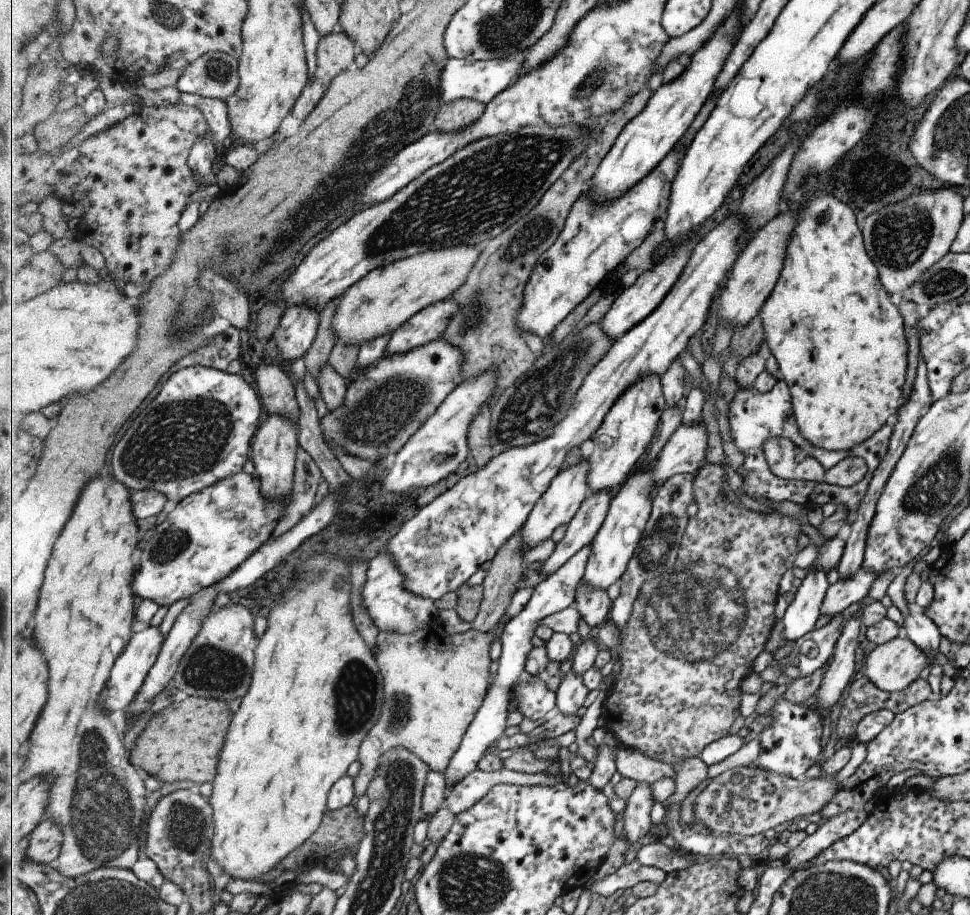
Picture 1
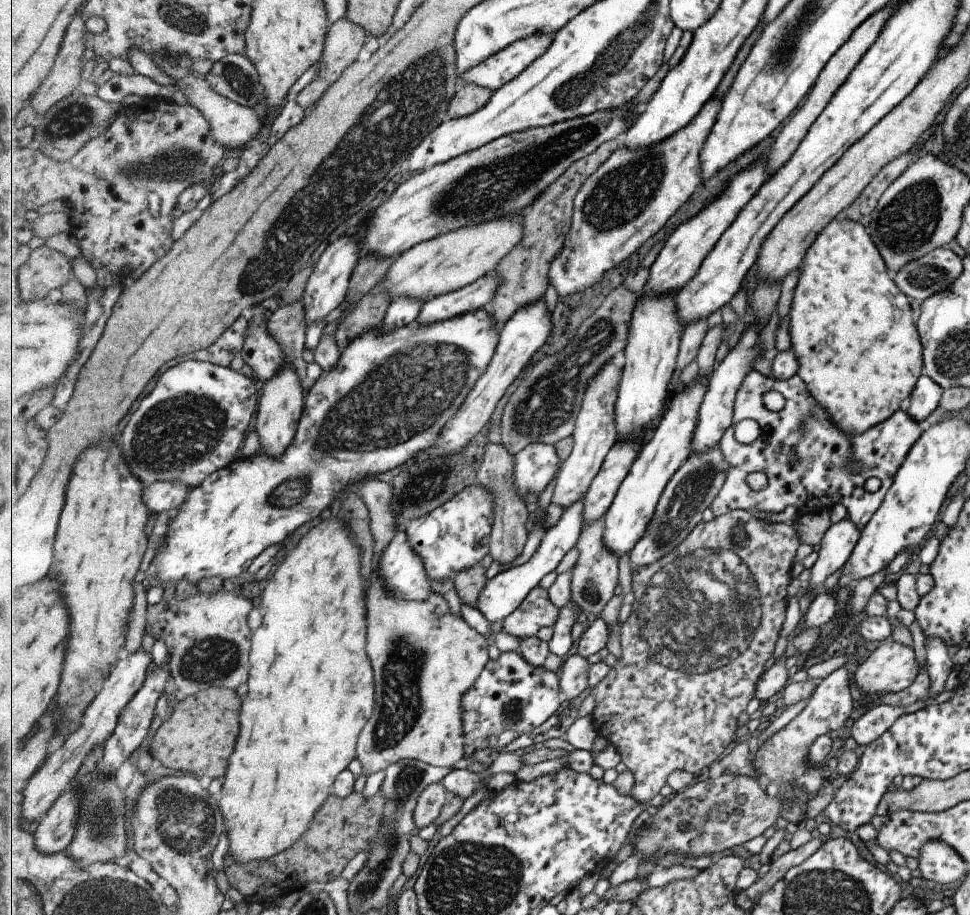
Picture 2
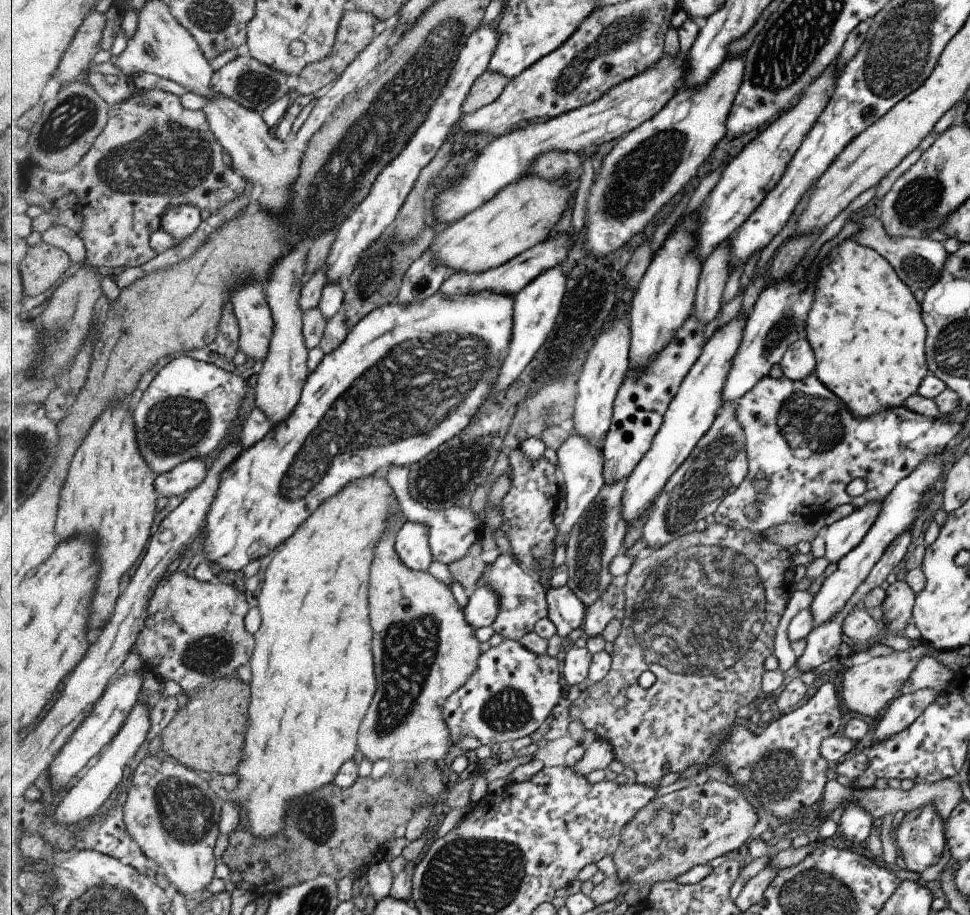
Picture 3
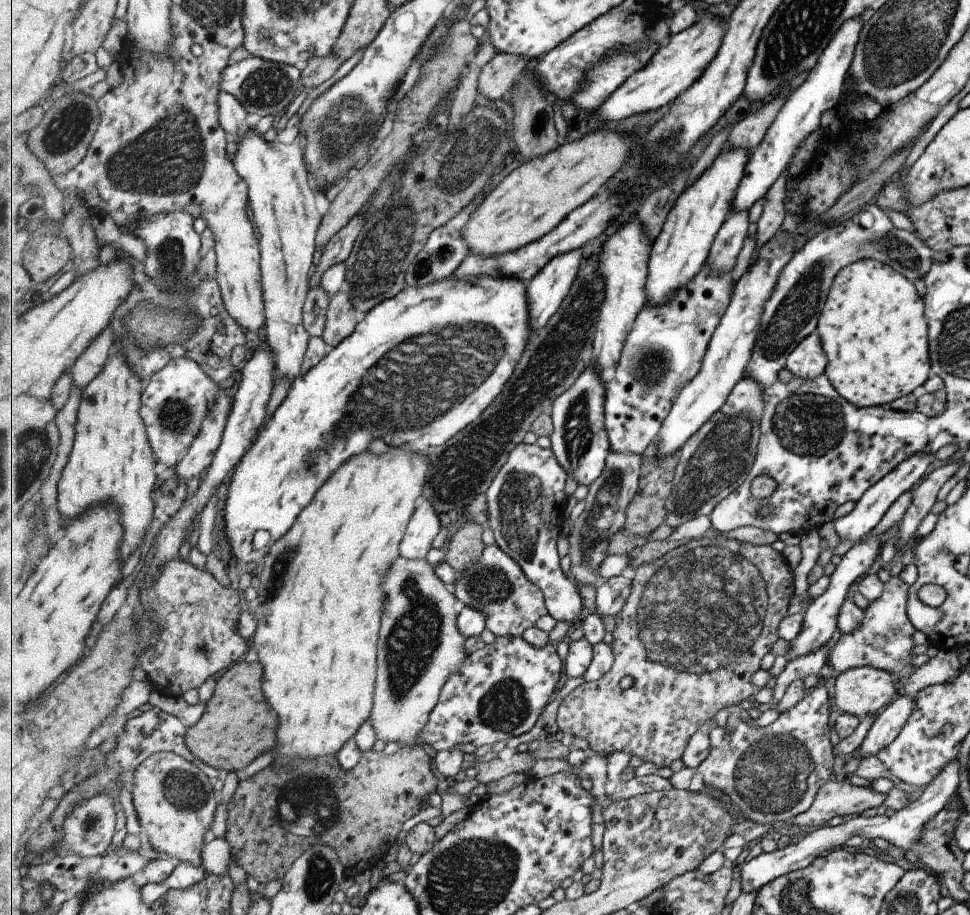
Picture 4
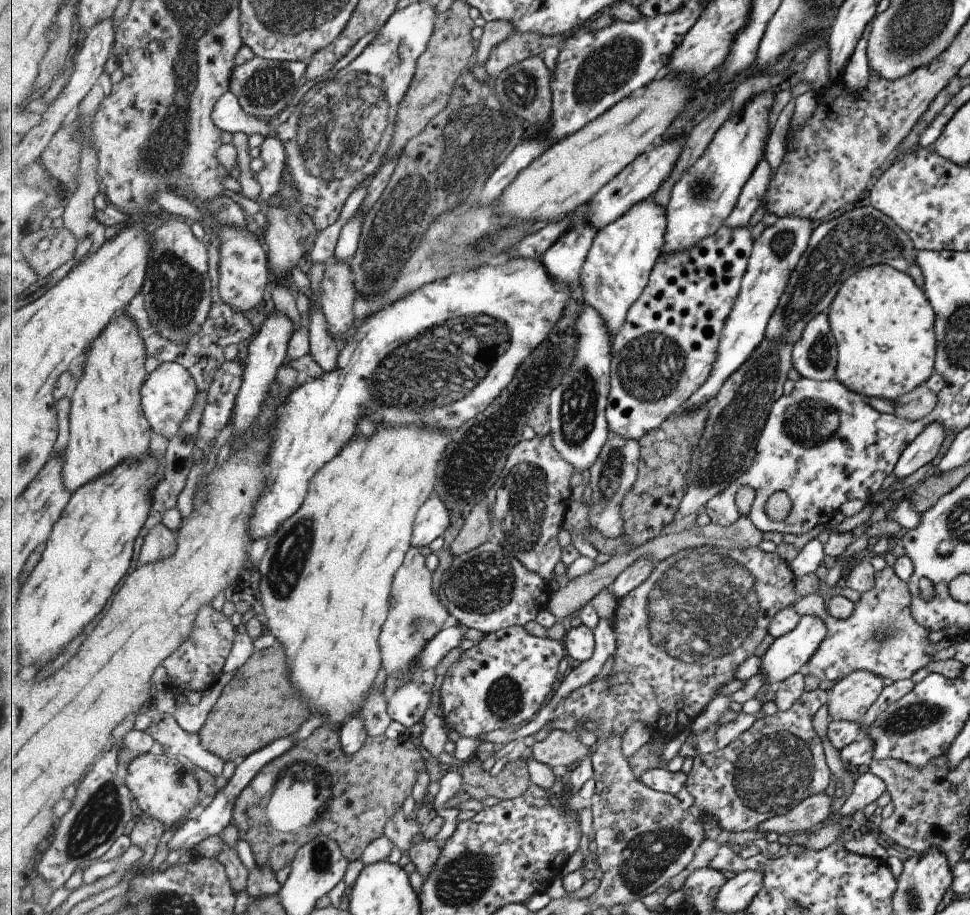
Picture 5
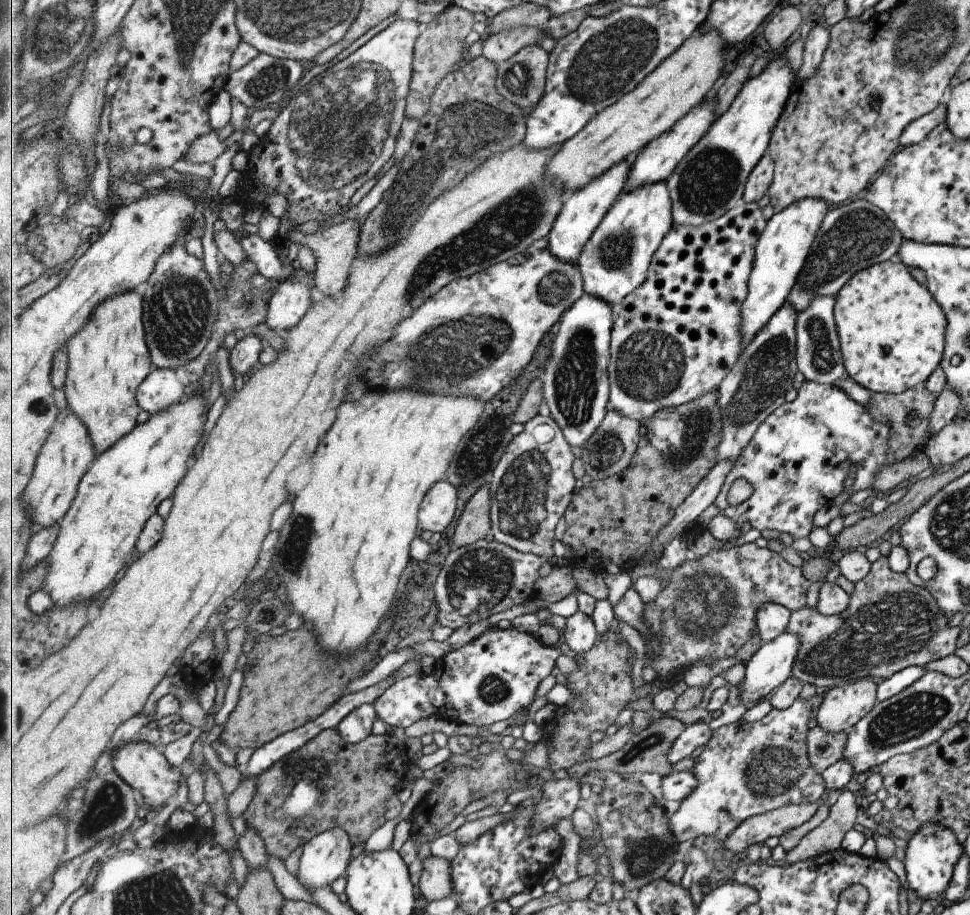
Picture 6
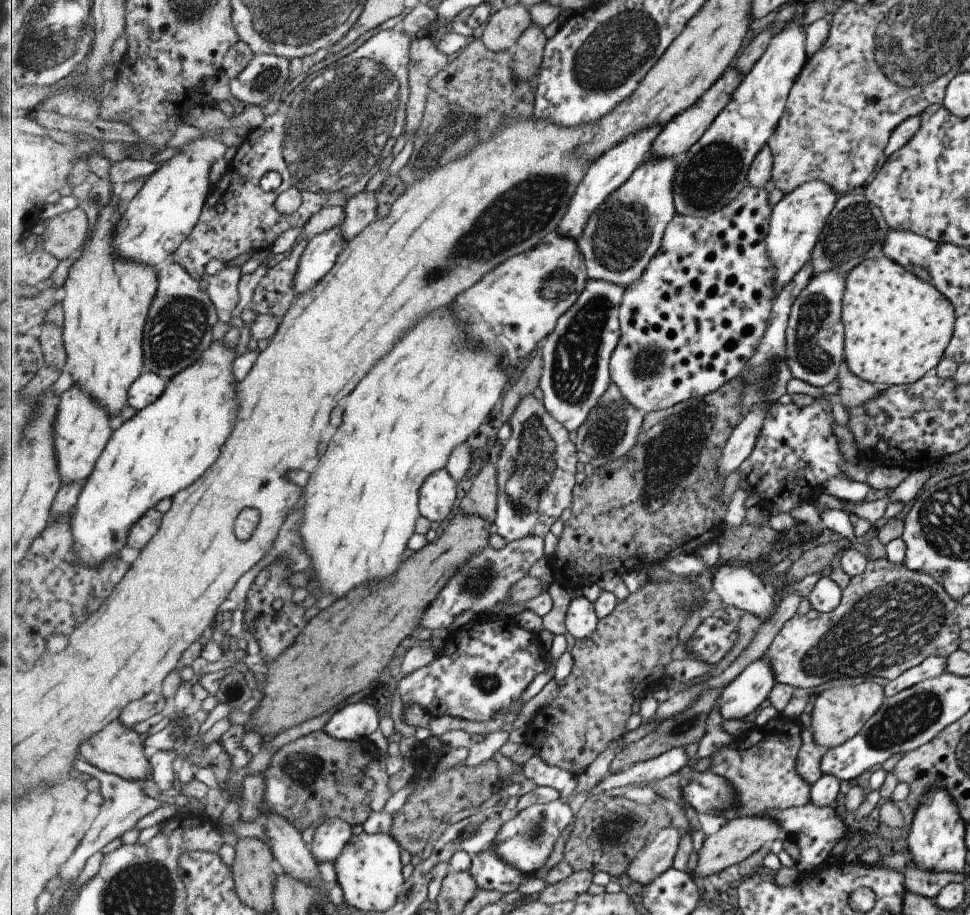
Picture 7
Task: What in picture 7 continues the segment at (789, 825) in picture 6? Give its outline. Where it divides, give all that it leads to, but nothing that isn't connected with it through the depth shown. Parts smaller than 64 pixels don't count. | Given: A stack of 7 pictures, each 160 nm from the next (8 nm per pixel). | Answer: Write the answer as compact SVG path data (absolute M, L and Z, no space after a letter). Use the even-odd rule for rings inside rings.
M758 815L757 817L743 817L728 819L726 824L713 835L706 837L697 853L697 861L692 877L718 874L731 866L740 864L743 860L756 854L763 846L772 843L774 840L781 840L784 837L783 830L777 822L773 822L769 816Z

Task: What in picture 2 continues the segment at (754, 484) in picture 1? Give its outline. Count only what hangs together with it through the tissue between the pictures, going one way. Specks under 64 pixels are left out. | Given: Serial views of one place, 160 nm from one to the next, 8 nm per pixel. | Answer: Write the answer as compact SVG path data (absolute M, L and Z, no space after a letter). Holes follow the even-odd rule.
M753 370L746 376L736 398L733 424L719 442L732 467L724 489L712 501L711 510L715 517L735 509L777 514L787 506L795 506L802 514L811 514L839 503L845 508L847 518L859 530L863 528L881 504L894 474L905 460L907 451L921 436L924 425L898 409L865 432L851 436L835 427L828 410L817 404L797 374L787 380L777 380ZM769 390L779 392L785 400L783 408L777 412L769 411L763 402L763 396ZM747 418L757 420L763 430L761 436L751 444L739 442L735 432L735 426ZM789 450L794 452L794 459L788 453ZM847 462L853 462L856 471L845 472L843 468ZM751 472L763 472L767 476L768 483L763 490L749 488L745 478ZM871 476L880 482L872 493L863 489L865 480Z

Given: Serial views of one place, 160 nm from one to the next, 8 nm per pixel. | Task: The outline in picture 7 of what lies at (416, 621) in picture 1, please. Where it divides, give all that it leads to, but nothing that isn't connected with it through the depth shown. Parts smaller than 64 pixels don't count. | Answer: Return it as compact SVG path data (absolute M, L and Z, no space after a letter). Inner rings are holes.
M439 470L429 477L421 490L421 514L431 522L441 522L451 514L457 502L457 480L449 470Z

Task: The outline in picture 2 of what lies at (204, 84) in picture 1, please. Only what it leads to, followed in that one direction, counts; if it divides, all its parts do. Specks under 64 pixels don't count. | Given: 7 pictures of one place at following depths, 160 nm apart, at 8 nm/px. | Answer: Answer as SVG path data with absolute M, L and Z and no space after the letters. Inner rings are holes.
M232 54L216 61L206 77L219 94L243 106L262 110L266 86L247 55Z

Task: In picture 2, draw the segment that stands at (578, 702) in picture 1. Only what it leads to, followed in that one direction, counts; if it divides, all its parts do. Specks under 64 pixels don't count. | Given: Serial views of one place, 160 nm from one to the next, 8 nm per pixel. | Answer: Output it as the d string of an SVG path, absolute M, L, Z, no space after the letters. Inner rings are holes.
M579 653L568 656L562 666L560 685L569 700L576 699L587 686L590 686L590 660Z

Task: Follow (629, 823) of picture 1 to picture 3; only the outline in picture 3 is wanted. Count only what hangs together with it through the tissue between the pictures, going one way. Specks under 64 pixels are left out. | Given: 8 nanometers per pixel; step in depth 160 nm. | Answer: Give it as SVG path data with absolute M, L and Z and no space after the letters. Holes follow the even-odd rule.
M716 522L714 525L676 538L647 558L637 558L627 574L625 589L626 608L621 616L623 626L619 638L613 643L611 672L598 683L592 683L573 702L570 706L570 720L580 720L585 729L591 730L597 738L610 742L616 758L636 773L636 782L658 788L661 778L669 772L683 772L695 764L704 768L712 762L713 754L722 743L719 741L721 734L731 732L735 726L737 710L743 705L751 708L753 702L763 695L762 680L765 674L763 664L765 664L765 658L769 658L773 652L775 628L787 604L787 598L793 592L793 570L791 570L791 560L787 550L775 546L775 543L766 539L764 534L760 535L750 530L735 530ZM647 670L654 674L656 681L645 689L639 684L639 676Z

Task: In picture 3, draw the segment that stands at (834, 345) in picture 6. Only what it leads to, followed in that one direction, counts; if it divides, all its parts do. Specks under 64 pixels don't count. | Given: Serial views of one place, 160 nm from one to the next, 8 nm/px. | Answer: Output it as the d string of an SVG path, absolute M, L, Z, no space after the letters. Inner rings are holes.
M806 338L797 339L789 346L778 364L781 367L783 377L787 377L791 381L800 381L815 374L815 352Z

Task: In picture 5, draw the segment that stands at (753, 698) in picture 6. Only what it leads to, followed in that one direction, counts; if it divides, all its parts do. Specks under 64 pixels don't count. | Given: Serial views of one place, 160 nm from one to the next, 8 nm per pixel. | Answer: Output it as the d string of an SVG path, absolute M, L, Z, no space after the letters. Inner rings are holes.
M801 616L795 629L775 638L761 657L760 672L767 676L767 684L785 681L810 660L824 642L828 628L823 618Z

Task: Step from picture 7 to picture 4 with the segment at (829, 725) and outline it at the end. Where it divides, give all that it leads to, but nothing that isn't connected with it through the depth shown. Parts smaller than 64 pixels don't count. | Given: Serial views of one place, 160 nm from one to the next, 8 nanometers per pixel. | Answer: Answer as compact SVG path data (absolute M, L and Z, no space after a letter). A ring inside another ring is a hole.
M867 665L848 668L833 678L830 683L833 687L833 704L837 710L859 720L865 716L878 714L899 694L899 685L896 684L891 673Z

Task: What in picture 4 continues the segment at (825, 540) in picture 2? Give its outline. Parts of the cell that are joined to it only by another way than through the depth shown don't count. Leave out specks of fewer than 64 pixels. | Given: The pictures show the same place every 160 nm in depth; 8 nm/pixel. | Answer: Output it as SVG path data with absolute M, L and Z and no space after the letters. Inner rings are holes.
M924 450L917 451L916 453L911 454L907 458L899 461L899 464L890 470L883 478L880 478L873 486L870 486L865 492L861 495L861 498L858 498L855 503L853 510L842 516L833 520L833 528L836 534L839 536L840 541L844 540L860 540L860 538L869 532L879 519L882 514L885 514L885 511L893 501L903 492L909 491L909 488L921 480L925 468L929 466L929 463L933 460L932 456Z

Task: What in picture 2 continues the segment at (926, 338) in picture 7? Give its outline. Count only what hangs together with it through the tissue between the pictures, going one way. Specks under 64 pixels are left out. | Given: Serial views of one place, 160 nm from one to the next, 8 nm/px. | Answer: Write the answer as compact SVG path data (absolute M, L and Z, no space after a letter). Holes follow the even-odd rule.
M839 216L829 222L808 248L800 265L802 266L801 274L797 278L797 286L790 302L791 309L788 312L790 347L800 363L796 374L805 383L809 394L812 394L812 397L818 402L817 405L821 405L825 410L828 410L835 427L851 436L861 434L878 422L889 418L895 410L898 410L899 402L910 395L917 379L923 374L922 346L916 326L911 321L912 308L907 300L908 296L897 288L897 285L893 282L892 275L889 274L888 268L879 256L875 245L871 242L868 230L860 225L857 220L849 221Z

